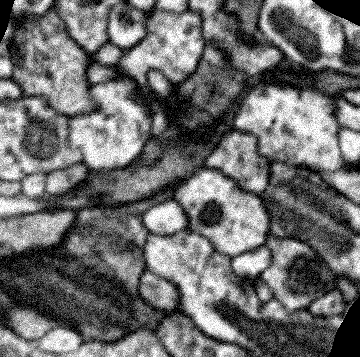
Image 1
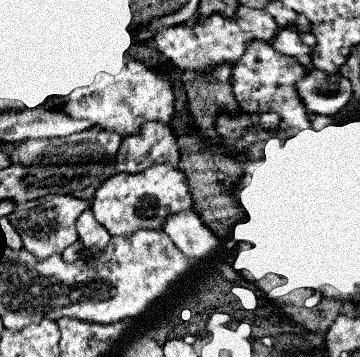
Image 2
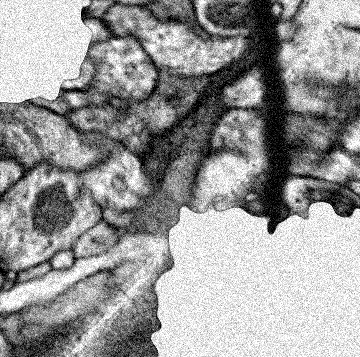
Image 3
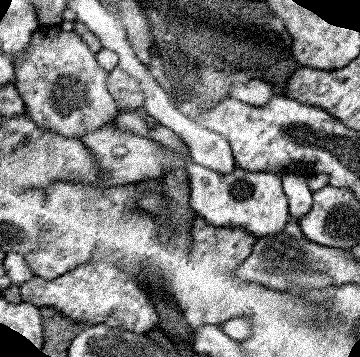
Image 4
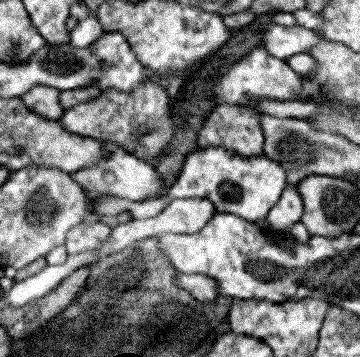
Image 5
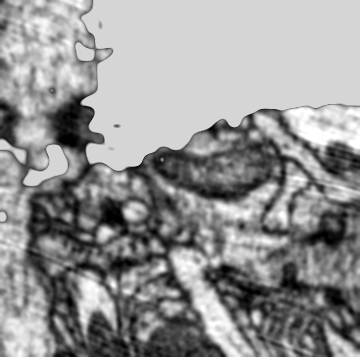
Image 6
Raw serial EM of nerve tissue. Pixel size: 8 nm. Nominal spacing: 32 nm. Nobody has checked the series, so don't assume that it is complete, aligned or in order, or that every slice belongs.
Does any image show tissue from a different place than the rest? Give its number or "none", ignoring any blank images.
6

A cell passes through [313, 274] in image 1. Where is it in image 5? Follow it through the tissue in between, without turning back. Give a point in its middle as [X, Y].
[332, 205]

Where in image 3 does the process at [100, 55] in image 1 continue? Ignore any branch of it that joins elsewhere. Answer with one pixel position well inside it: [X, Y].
[77, 99]

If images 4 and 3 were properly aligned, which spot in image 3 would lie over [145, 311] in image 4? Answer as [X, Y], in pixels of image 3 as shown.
[236, 56]

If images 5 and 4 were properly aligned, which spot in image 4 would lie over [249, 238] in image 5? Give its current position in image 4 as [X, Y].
[273, 156]

